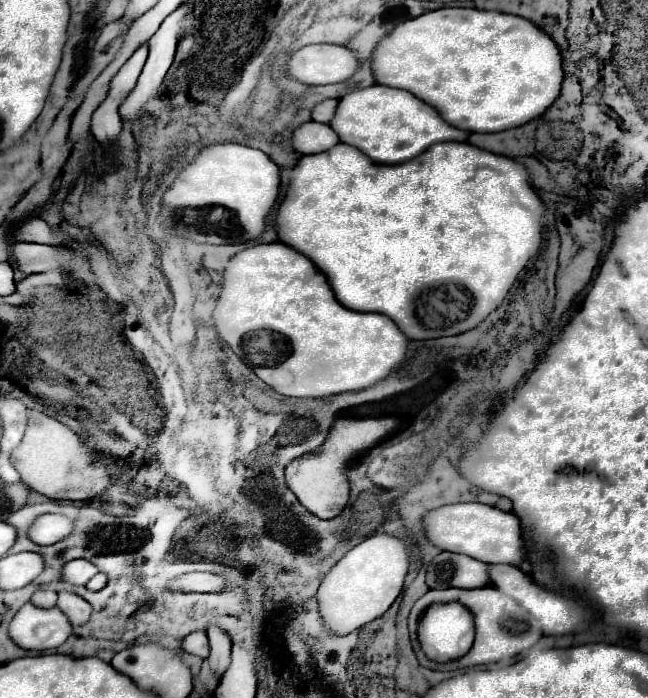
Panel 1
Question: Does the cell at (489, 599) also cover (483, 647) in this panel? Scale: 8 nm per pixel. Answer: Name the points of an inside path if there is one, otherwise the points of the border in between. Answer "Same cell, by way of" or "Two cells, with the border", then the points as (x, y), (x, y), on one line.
Same cell, by way of (484, 623)

